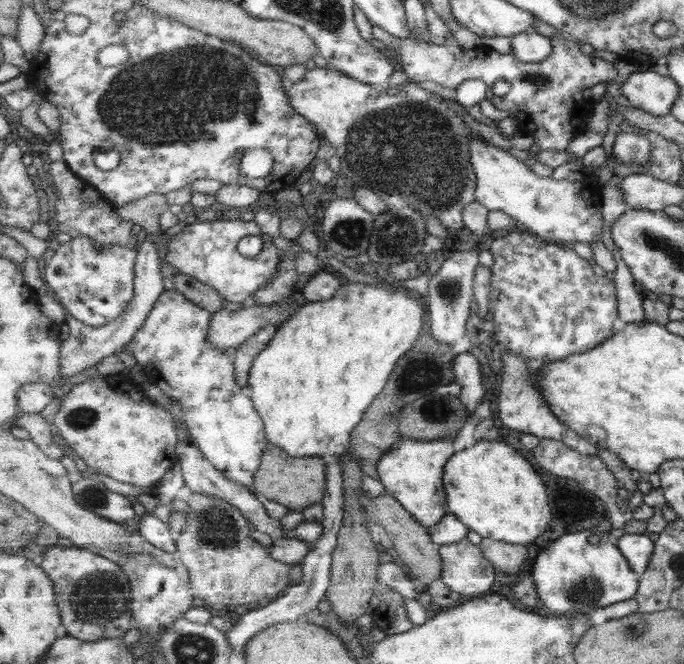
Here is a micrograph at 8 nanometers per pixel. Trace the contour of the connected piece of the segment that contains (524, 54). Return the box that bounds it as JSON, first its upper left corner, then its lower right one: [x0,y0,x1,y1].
[513,31,553,62]

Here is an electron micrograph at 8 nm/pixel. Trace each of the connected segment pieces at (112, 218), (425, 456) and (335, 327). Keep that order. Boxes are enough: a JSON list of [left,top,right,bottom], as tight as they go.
[[48,158,140,248],[377,438,456,527],[247,280,426,458]]

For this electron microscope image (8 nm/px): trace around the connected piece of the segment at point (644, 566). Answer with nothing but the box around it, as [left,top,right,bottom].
[617,532,655,575]

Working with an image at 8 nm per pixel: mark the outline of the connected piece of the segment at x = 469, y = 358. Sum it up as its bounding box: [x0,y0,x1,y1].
[455,352,485,414]

